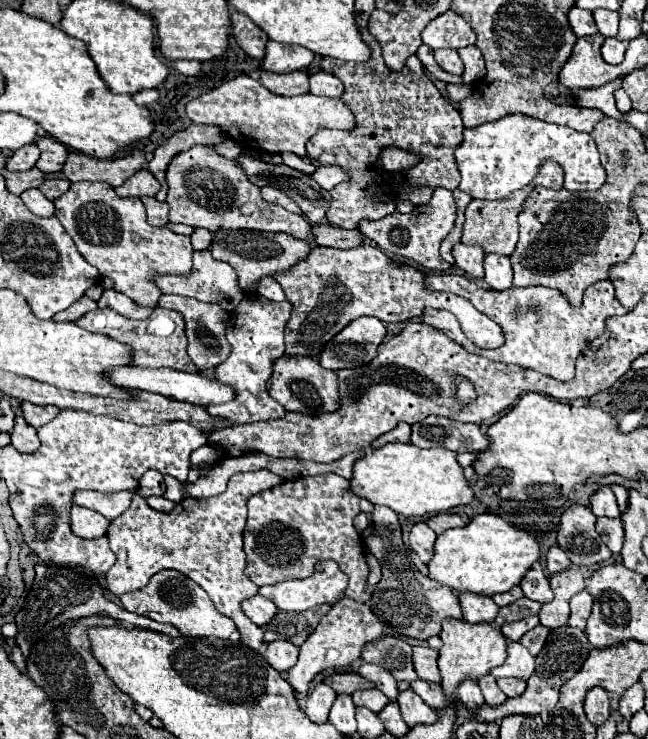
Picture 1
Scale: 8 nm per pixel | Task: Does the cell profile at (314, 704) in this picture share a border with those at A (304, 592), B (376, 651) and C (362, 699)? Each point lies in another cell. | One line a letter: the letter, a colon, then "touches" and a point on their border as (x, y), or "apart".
A: apart
B: apart
C: apart

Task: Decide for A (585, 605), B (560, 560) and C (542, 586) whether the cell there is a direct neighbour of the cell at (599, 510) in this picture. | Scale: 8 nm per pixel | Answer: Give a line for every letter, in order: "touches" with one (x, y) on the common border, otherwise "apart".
A: apart
B: apart
C: apart

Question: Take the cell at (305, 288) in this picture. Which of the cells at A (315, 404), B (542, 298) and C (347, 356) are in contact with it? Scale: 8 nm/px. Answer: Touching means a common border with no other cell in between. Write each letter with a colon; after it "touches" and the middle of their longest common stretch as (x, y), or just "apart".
A: touches (301, 355)
B: touches (457, 317)
C: touches (351, 323)

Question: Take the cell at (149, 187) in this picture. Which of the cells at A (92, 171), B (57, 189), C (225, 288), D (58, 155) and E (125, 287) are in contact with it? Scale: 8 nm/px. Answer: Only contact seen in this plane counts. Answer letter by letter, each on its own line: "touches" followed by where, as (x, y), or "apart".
A: touches (129, 177)
B: apart
C: apart
D: apart
E: touches (124, 196)

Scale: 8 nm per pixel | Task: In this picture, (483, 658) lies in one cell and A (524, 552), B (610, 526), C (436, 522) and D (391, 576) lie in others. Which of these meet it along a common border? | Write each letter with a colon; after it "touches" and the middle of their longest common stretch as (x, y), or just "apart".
A: apart
B: apart
C: apart
D: touches (446, 618)

